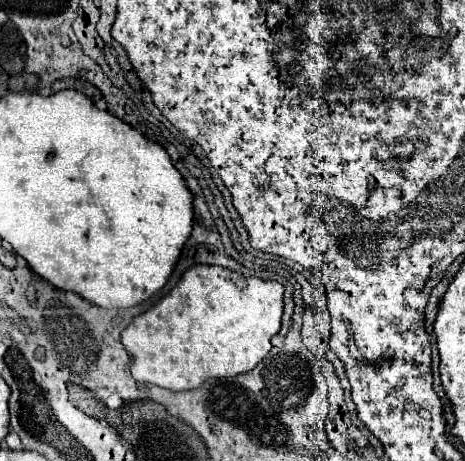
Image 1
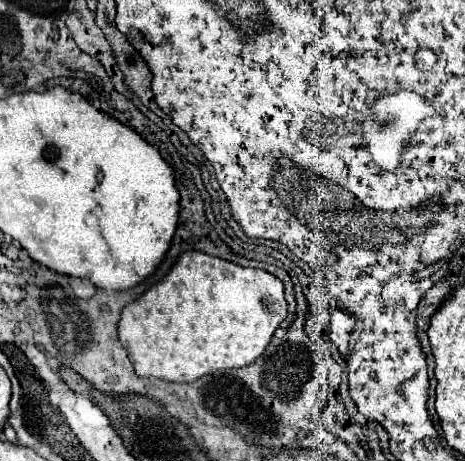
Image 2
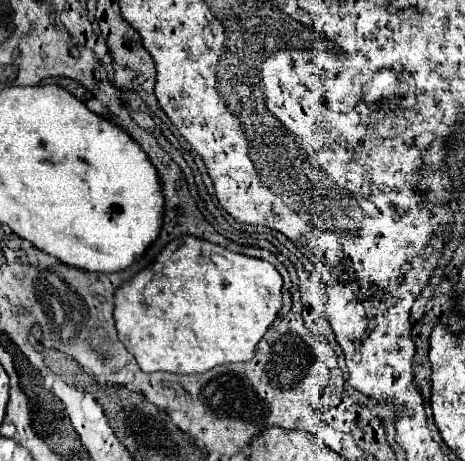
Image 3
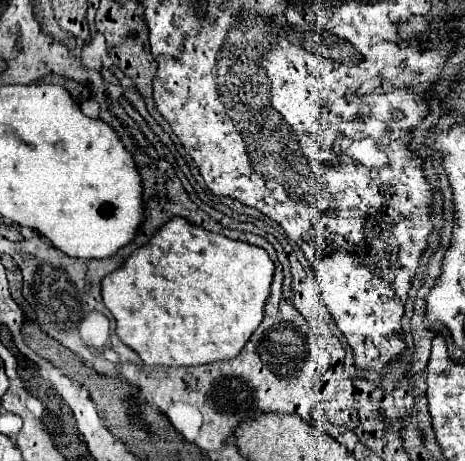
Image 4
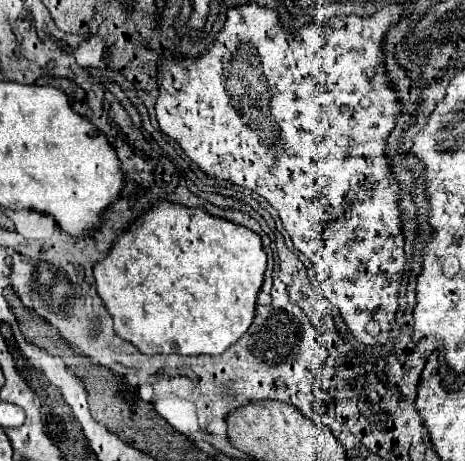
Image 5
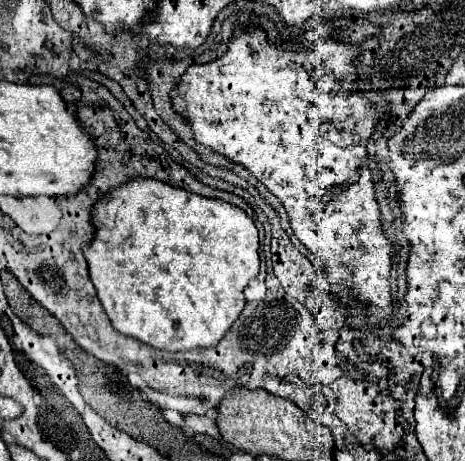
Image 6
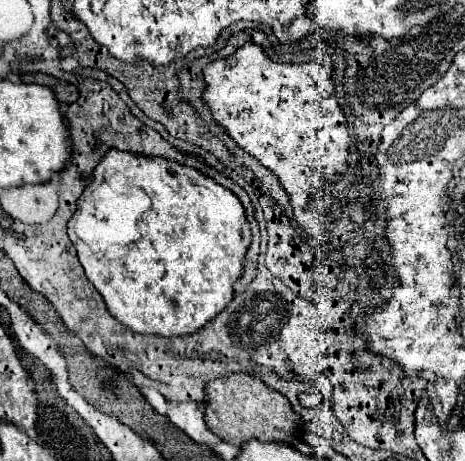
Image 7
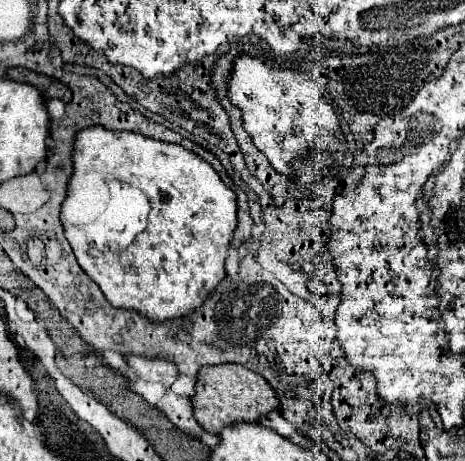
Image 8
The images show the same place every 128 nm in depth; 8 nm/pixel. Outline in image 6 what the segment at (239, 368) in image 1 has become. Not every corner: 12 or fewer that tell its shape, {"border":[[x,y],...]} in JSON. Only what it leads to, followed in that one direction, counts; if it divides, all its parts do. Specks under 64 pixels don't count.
{"border":[[108,192],[84,248],[112,326],[212,348],[260,272],[240,208]]}

